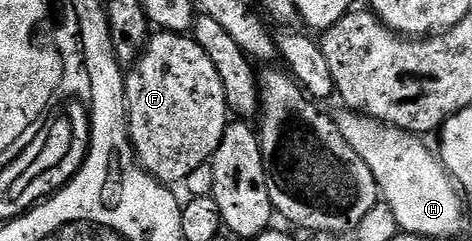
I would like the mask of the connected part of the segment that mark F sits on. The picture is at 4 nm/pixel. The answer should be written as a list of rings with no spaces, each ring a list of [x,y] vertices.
[[[165,30],[151,35],[134,67],[126,72],[126,117],[134,155],[139,164],[161,184],[181,185],[192,170],[213,160],[214,151],[220,146],[228,123],[226,95],[220,74],[216,74],[216,66],[212,66],[212,58],[208,58],[193,35]]]

